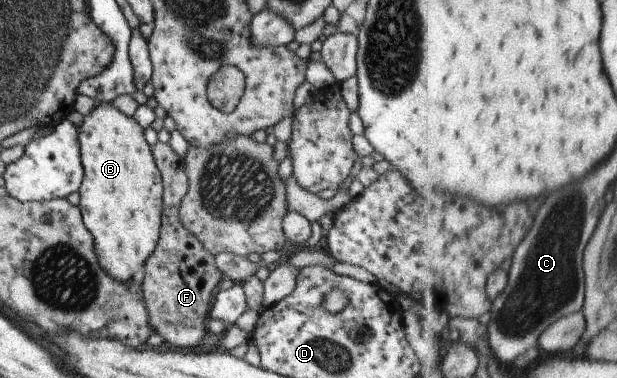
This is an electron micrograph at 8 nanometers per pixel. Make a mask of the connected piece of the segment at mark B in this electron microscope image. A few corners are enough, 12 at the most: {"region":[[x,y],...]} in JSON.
{"region":[[111,102],[77,126],[79,209],[127,283],[159,241],[163,180]]}

